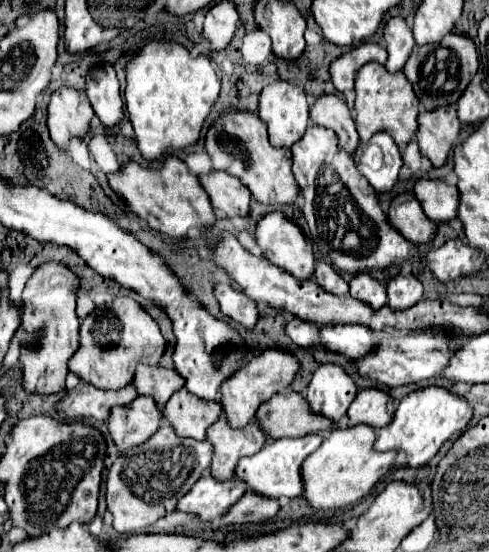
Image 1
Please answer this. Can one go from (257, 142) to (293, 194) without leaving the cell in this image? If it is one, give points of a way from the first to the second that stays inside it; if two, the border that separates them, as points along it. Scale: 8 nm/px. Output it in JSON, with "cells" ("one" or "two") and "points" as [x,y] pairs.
{"cells":"one","points":[[288,191]]}

